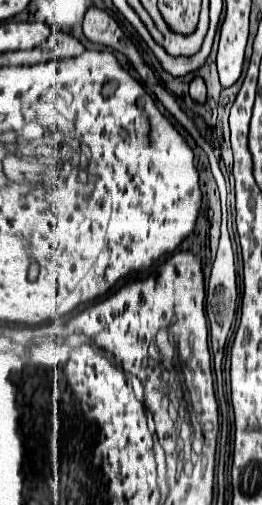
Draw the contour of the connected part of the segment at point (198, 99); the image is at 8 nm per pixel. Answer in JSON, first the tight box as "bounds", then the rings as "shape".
{"bounds":[189,77,207,103],"shape":[[[195,77],[195,79],[191,81],[189,95],[191,95],[191,99],[193,99],[195,103],[205,103],[207,93],[205,93],[205,83],[203,83],[203,79],[201,79],[201,77]]]}

